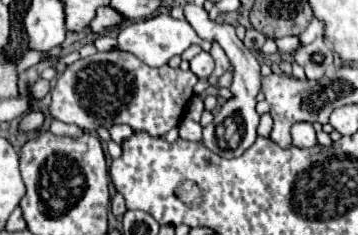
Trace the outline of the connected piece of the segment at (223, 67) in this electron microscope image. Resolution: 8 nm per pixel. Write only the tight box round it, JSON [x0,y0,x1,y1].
[207,42,229,86]

